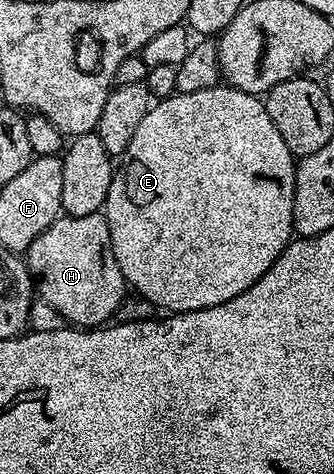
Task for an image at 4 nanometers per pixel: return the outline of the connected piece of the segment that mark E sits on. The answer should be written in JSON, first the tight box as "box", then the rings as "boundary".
{"box":[103,91,297,314],"boundary":[[[206,91],[176,93],[150,106],[139,128],[135,128],[135,136],[131,136],[124,154],[120,155],[119,165],[113,171],[111,188],[107,192],[107,200],[103,207],[113,255],[119,264],[119,272],[123,272],[126,287],[132,293],[134,290],[135,293],[142,294],[151,305],[165,310],[161,312],[186,314],[227,304],[227,300],[247,292],[251,284],[259,281],[263,272],[267,272],[267,268],[275,264],[275,260],[284,252],[295,234],[293,228],[293,193],[297,175],[295,159],[287,144],[283,144],[283,136],[279,136],[275,124],[271,124],[271,116],[267,116],[264,101],[256,94],[243,91],[228,92],[229,94],[215,93]]]}

